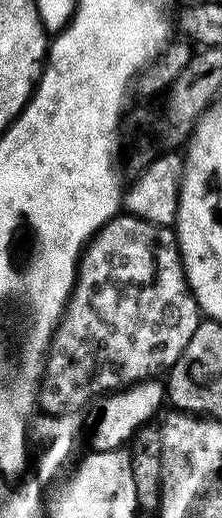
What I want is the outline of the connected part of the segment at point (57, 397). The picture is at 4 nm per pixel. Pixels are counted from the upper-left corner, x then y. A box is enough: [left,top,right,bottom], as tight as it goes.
[39,212,201,412]

